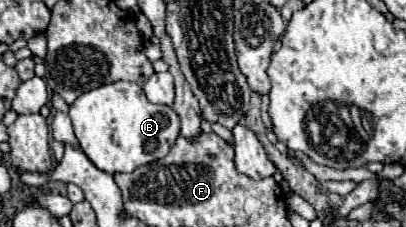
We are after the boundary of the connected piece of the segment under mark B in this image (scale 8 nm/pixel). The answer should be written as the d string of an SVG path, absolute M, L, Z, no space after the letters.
M117 81L83 93L69 109L75 137L83 153L105 173L131 173L141 165L165 157L175 143L181 123L167 105L149 103L135 83Z

